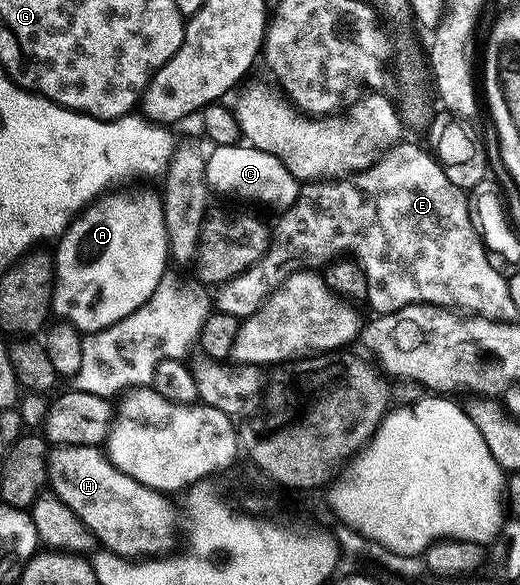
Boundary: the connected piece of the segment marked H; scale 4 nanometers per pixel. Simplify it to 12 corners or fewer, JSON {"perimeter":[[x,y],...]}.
{"perimeter":[[54,446],[49,487],[128,560],[178,544],[169,495],[101,447]]}

